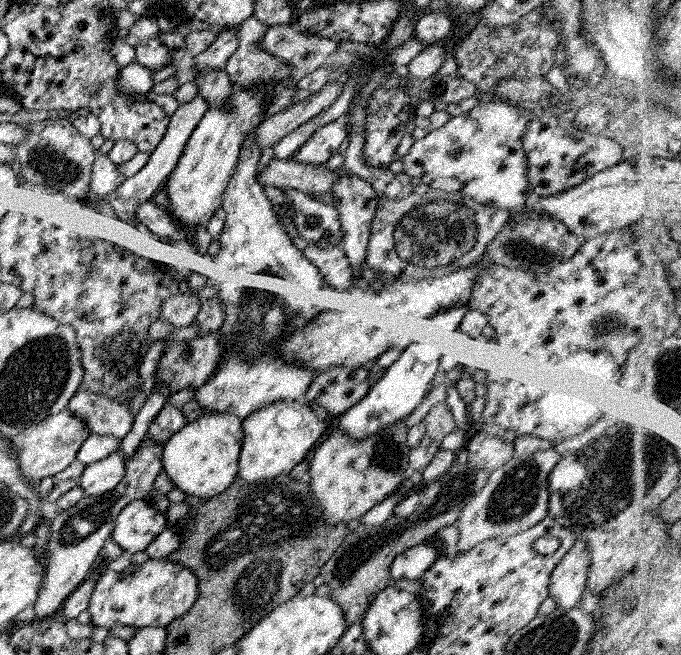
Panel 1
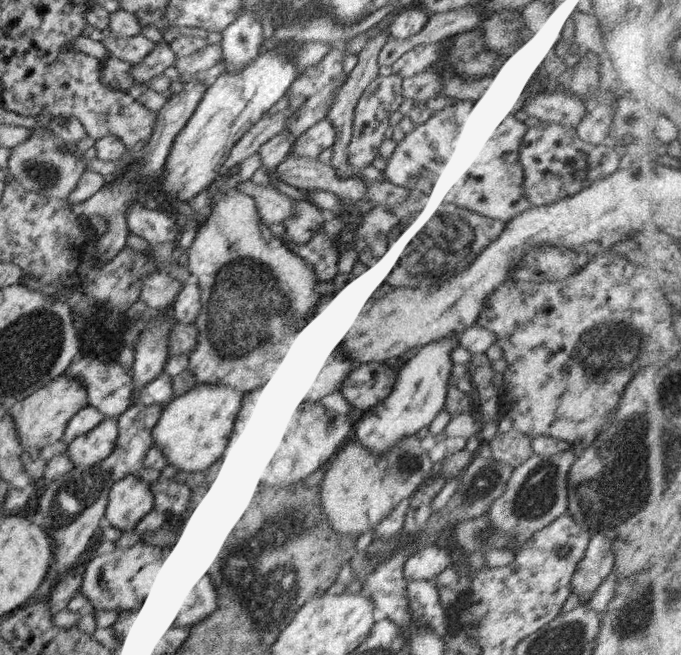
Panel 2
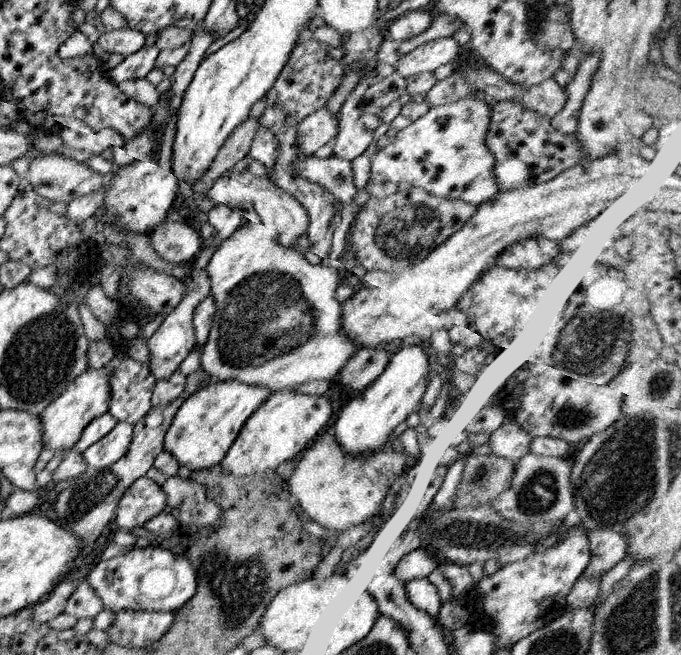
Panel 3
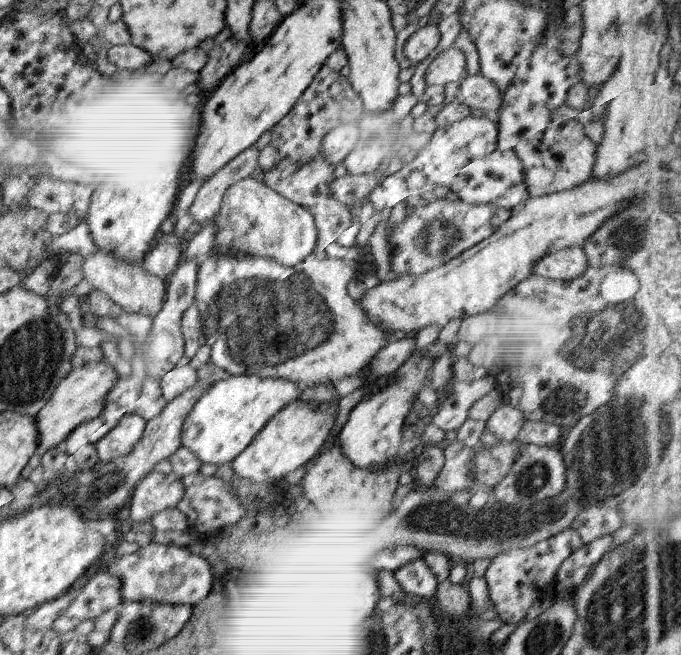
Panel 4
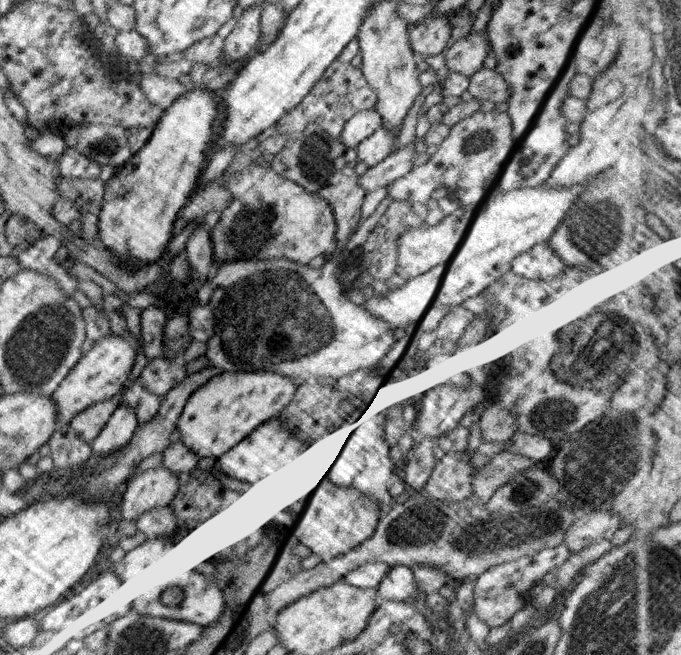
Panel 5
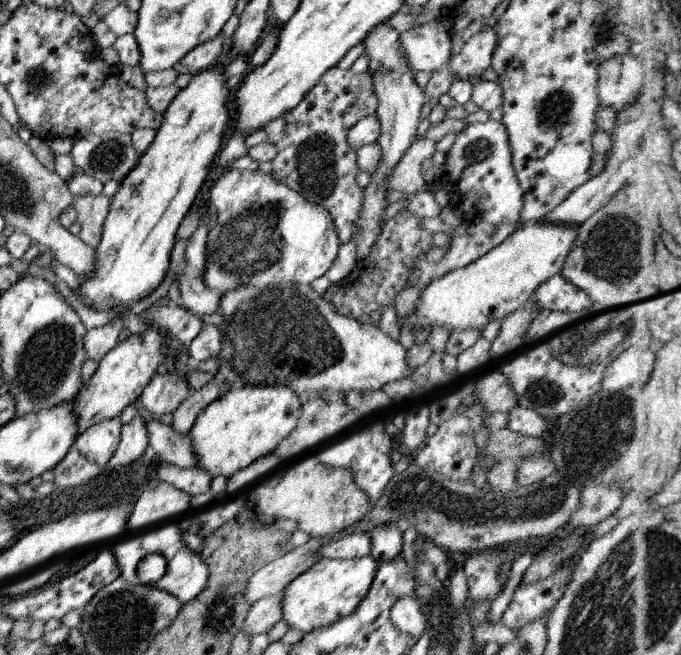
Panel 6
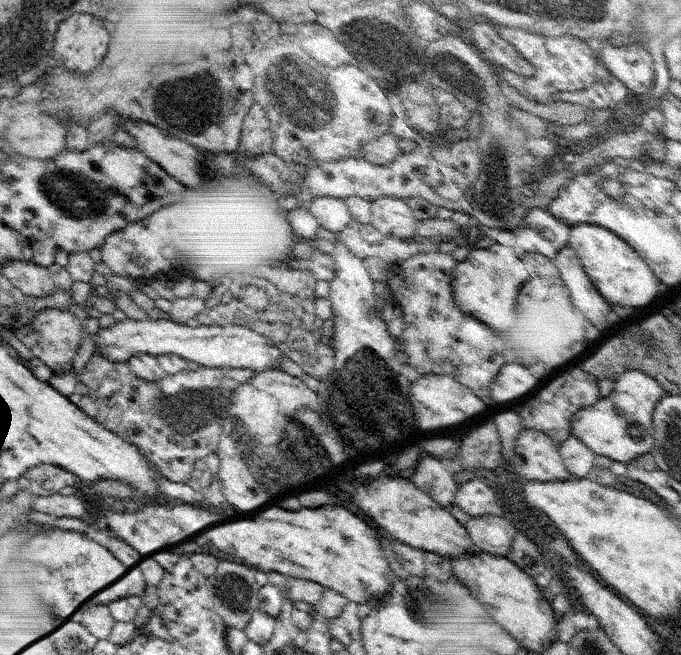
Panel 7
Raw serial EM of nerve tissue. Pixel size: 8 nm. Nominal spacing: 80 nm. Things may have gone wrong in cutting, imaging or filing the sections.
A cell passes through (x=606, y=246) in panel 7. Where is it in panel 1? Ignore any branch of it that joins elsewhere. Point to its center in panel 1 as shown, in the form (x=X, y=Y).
(x=298, y=633)

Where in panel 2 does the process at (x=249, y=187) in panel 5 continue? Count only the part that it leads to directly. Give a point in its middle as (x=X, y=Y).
(x=273, y=208)

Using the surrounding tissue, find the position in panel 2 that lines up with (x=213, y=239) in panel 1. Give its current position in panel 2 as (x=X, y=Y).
(x=195, y=233)

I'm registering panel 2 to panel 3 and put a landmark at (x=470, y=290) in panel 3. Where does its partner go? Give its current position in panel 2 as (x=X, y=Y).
(x=497, y=306)

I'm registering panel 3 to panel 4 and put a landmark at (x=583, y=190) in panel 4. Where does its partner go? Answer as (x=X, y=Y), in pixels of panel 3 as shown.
(x=554, y=185)

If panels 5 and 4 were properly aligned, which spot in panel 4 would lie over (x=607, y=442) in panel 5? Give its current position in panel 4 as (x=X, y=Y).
(x=615, y=426)

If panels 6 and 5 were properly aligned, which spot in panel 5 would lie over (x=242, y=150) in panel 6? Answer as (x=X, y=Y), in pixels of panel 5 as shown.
(x=243, y=143)

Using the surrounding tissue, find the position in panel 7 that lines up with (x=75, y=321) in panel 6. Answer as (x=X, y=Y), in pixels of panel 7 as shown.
(x=392, y=585)

